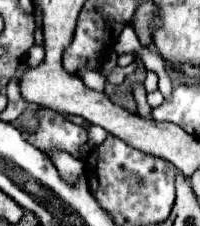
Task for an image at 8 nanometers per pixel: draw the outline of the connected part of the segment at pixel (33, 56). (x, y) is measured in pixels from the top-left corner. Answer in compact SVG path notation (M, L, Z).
M35 44L35 46L29 48L29 52L27 52L27 64L29 64L29 66L33 66L33 68L39 66L39 64L43 62L43 58L45 58L43 46L37 46L37 44Z

